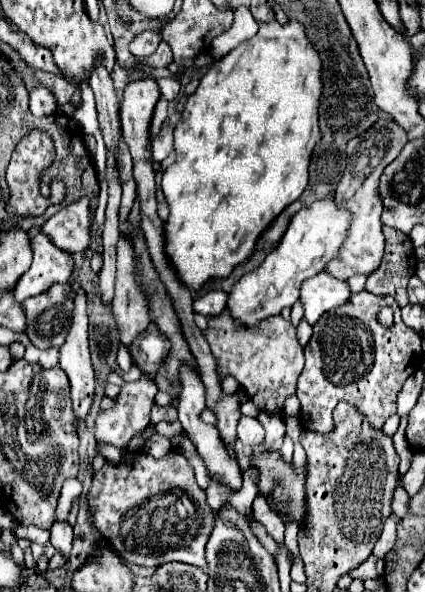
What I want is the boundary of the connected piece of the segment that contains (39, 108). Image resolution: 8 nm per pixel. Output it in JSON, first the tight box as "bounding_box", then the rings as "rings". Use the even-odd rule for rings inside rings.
{"bounding_box":[29,87,57,117],"rings":[[[37,87],[29,95],[31,95],[29,109],[35,117],[47,117],[47,115],[55,113],[57,103],[55,103],[55,97],[51,95],[51,91],[47,91],[45,87]]]}

